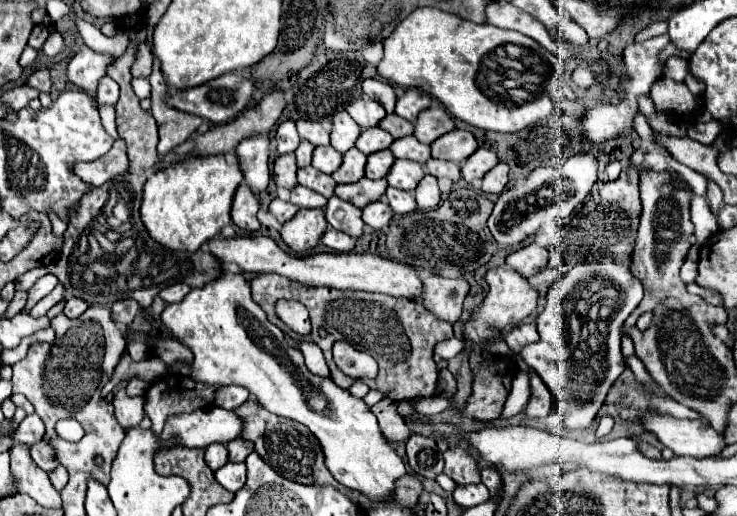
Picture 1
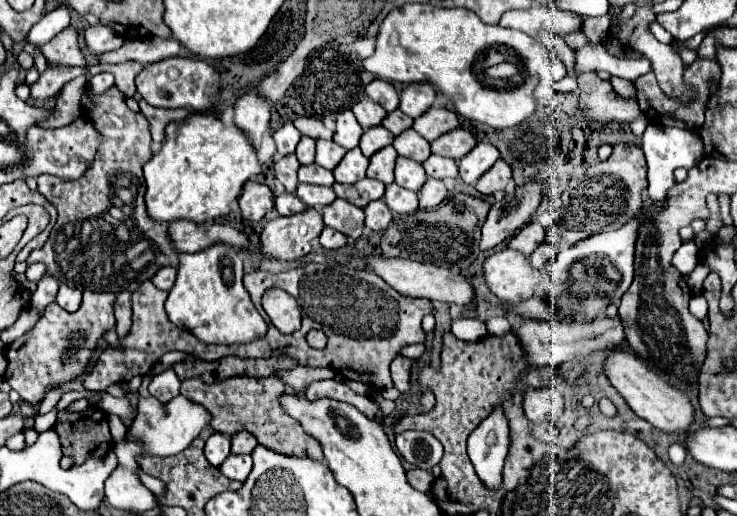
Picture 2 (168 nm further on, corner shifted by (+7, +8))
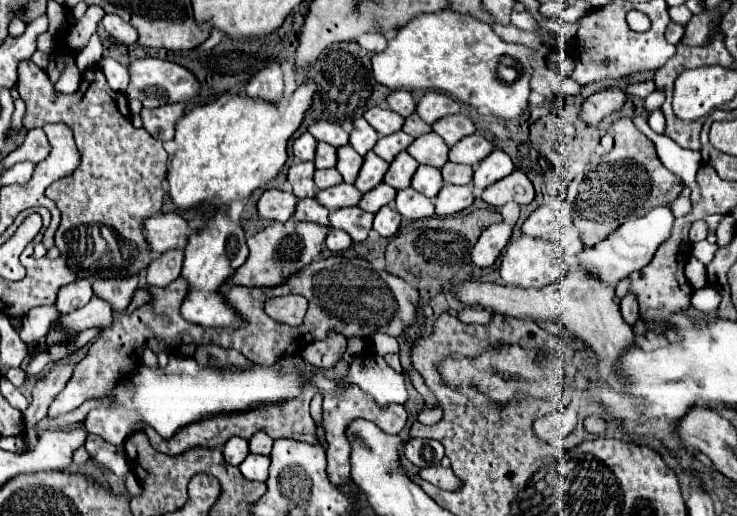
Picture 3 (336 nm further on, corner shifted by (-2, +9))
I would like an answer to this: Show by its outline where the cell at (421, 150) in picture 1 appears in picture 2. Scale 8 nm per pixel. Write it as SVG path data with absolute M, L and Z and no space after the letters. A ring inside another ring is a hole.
M406 130L402 132L400 136L396 136L394 144L396 152L404 158L410 158L410 160L416 160L416 162L424 162L428 156L430 156L430 144L428 140L424 140L416 130Z

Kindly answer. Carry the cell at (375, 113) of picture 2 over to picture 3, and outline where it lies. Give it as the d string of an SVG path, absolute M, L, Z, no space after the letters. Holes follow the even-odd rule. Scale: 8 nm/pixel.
M371 107L367 113L365 113L365 119L369 121L369 125L379 133L379 135L389 135L389 133L395 133L403 127L403 117L397 115L395 111L391 109L383 109L383 107Z

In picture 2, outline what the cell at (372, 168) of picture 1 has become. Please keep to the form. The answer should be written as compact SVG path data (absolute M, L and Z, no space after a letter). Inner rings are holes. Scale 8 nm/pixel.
M386 146L382 150L378 150L372 158L370 158L370 168L368 168L368 176L374 180L380 180L384 184L392 184L394 182L394 164L396 164L396 150L392 146Z

